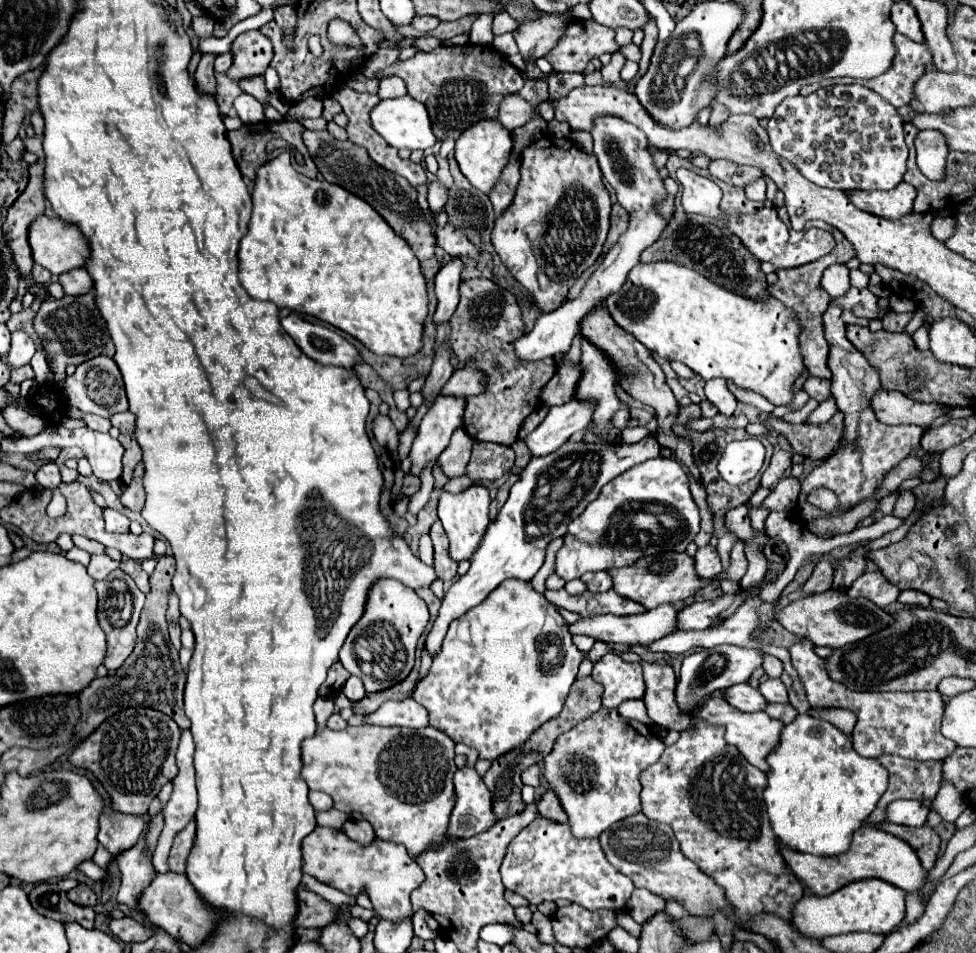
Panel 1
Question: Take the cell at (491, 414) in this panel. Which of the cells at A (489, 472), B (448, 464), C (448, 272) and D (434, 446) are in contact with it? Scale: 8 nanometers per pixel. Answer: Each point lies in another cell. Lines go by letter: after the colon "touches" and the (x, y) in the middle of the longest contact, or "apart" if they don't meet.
A: touches (492, 441)
B: touches (467, 433)
C: touches (458, 302)
D: touches (463, 412)

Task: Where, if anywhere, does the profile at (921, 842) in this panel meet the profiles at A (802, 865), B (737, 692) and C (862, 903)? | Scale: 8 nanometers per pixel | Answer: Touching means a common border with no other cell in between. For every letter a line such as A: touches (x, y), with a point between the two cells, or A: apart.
A: touches (906, 843)
B: apart
C: apart

